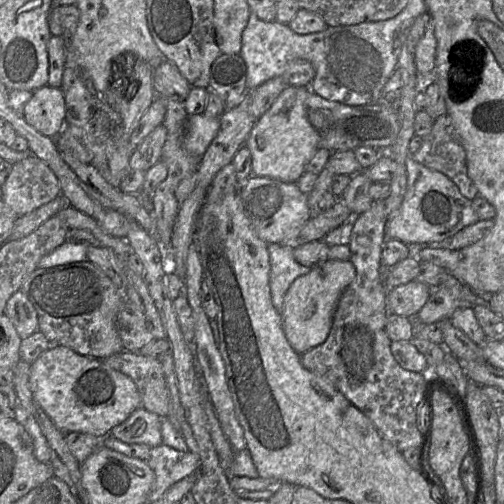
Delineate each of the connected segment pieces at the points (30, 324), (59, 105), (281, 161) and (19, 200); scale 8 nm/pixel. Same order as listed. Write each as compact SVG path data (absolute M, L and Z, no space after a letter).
M21 289L9 298L4 313L11 319L22 339L39 328L37 311Z
M48 84L33 91L25 104L23 117L43 135L55 138L66 124L66 105L61 88Z
M287 86L271 107L256 121L245 143L252 156L252 175L297 183L306 171L306 166L319 148L320 142L320 132L307 118L306 100L311 92L310 86Z
M32 153L13 164L1 188L2 200L19 217L62 194L56 174L45 161Z

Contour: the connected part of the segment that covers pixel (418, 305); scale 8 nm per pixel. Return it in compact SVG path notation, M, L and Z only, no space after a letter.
M417 280L388 289L388 313L415 318L427 302L432 290L434 289Z

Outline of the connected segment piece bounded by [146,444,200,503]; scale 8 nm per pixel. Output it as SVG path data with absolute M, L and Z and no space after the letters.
M164 444L151 448L146 463L154 473L147 503L160 499L173 485L194 474L200 467L200 459L196 454L181 452Z

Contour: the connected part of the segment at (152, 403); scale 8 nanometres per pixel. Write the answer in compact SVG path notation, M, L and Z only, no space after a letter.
M123 350L102 361L106 366L132 379L143 408L167 419L169 392L162 365L157 358Z

